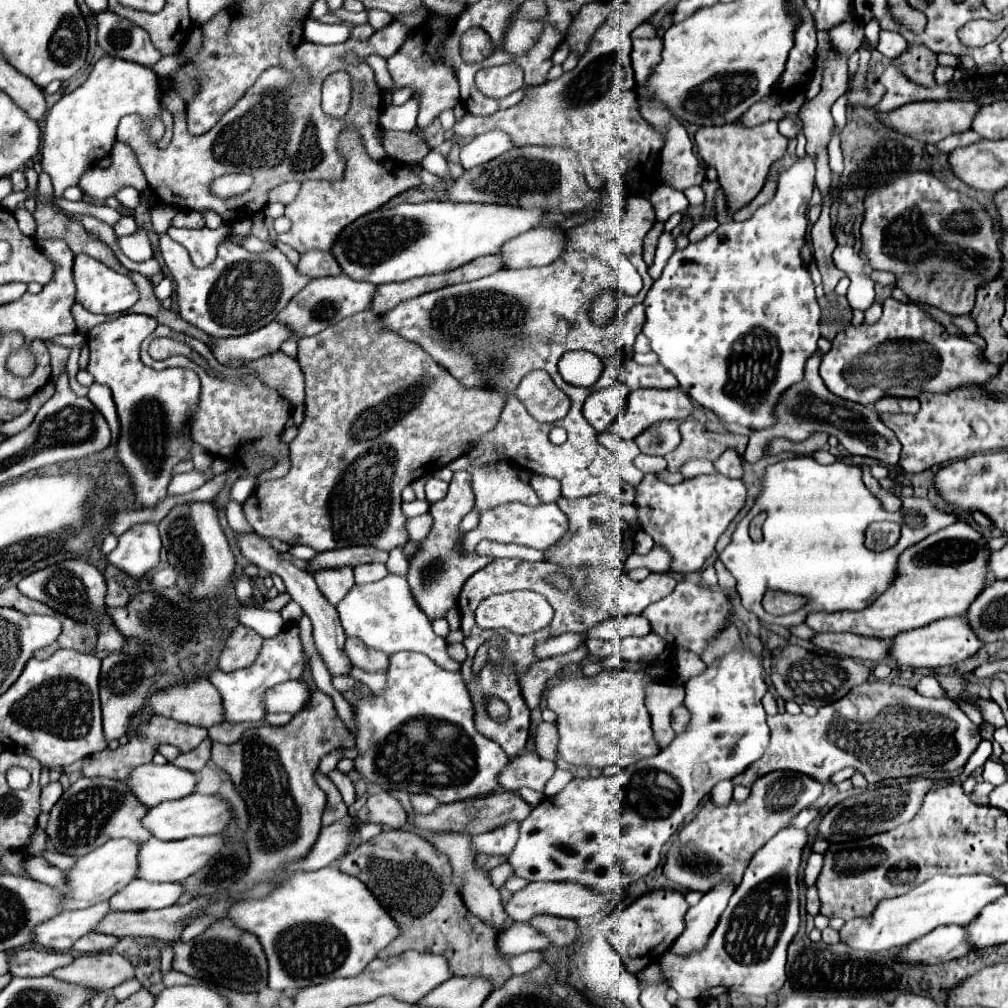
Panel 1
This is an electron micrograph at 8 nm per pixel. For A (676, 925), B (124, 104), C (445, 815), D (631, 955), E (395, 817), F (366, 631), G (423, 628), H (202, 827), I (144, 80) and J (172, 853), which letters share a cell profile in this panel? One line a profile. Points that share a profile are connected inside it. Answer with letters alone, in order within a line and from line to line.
A D
B I
C
E
F G
H
J

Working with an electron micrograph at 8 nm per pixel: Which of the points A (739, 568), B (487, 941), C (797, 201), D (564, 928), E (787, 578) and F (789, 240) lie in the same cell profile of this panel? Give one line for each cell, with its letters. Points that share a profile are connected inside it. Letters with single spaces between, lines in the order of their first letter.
A E
B
C F
D

